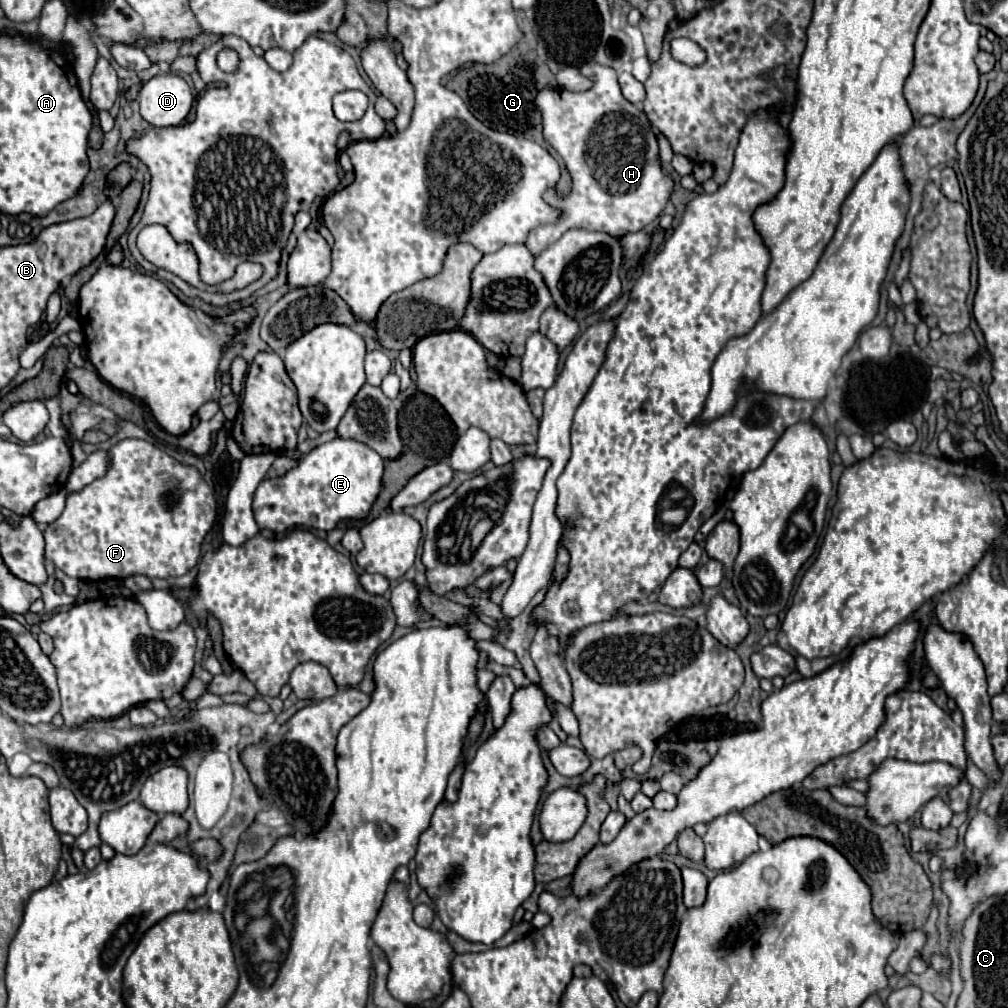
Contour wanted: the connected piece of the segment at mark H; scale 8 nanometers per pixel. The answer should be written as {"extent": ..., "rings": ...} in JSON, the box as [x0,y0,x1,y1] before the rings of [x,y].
{"extent":[527,62,675,256],"rings":[[[589,62],[583,66],[585,76],[591,76],[595,80],[593,88],[587,92],[569,92],[563,88],[543,88],[535,96],[535,106],[541,112],[543,122],[543,136],[545,140],[557,150],[557,154],[563,158],[571,178],[573,178],[573,190],[567,198],[555,198],[555,190],[547,190],[543,200],[565,200],[565,216],[559,218],[559,222],[539,226],[531,230],[527,238],[529,250],[539,256],[547,246],[557,242],[563,232],[571,228],[585,228],[585,230],[601,230],[615,238],[623,238],[629,232],[639,232],[647,224],[651,224],[669,202],[669,196],[673,192],[675,180],[671,174],[663,172],[659,164],[659,146],[655,132],[651,128],[651,122],[647,120],[645,112],[627,102],[621,94],[617,72],[609,66],[601,66],[597,62]]]}

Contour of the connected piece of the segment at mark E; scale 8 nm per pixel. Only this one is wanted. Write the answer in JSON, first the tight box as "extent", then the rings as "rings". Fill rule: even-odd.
{"extent":[253,438,383,532],"rings":[[[333,438],[331,442],[319,444],[313,448],[297,468],[289,470],[281,478],[263,480],[257,486],[255,498],[253,498],[253,514],[259,530],[271,530],[271,532],[287,532],[291,528],[303,526],[303,528],[315,528],[315,530],[333,530],[341,520],[345,518],[363,518],[371,510],[371,504],[375,502],[379,490],[381,490],[381,476],[383,476],[383,458],[375,454],[369,446],[363,446],[363,442],[355,442],[351,438]]]}

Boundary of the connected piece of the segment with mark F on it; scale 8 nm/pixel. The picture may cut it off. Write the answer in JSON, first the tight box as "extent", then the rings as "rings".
{"extent":[45,440,215,580],"rings":[[[121,440],[108,450],[109,468],[103,478],[93,480],[77,494],[67,496],[63,514],[45,530],[45,558],[59,570],[79,580],[127,578],[143,574],[149,578],[171,578],[189,572],[201,554],[201,542],[215,522],[215,498],[209,484],[195,466],[185,466],[155,444],[145,440]]]}

